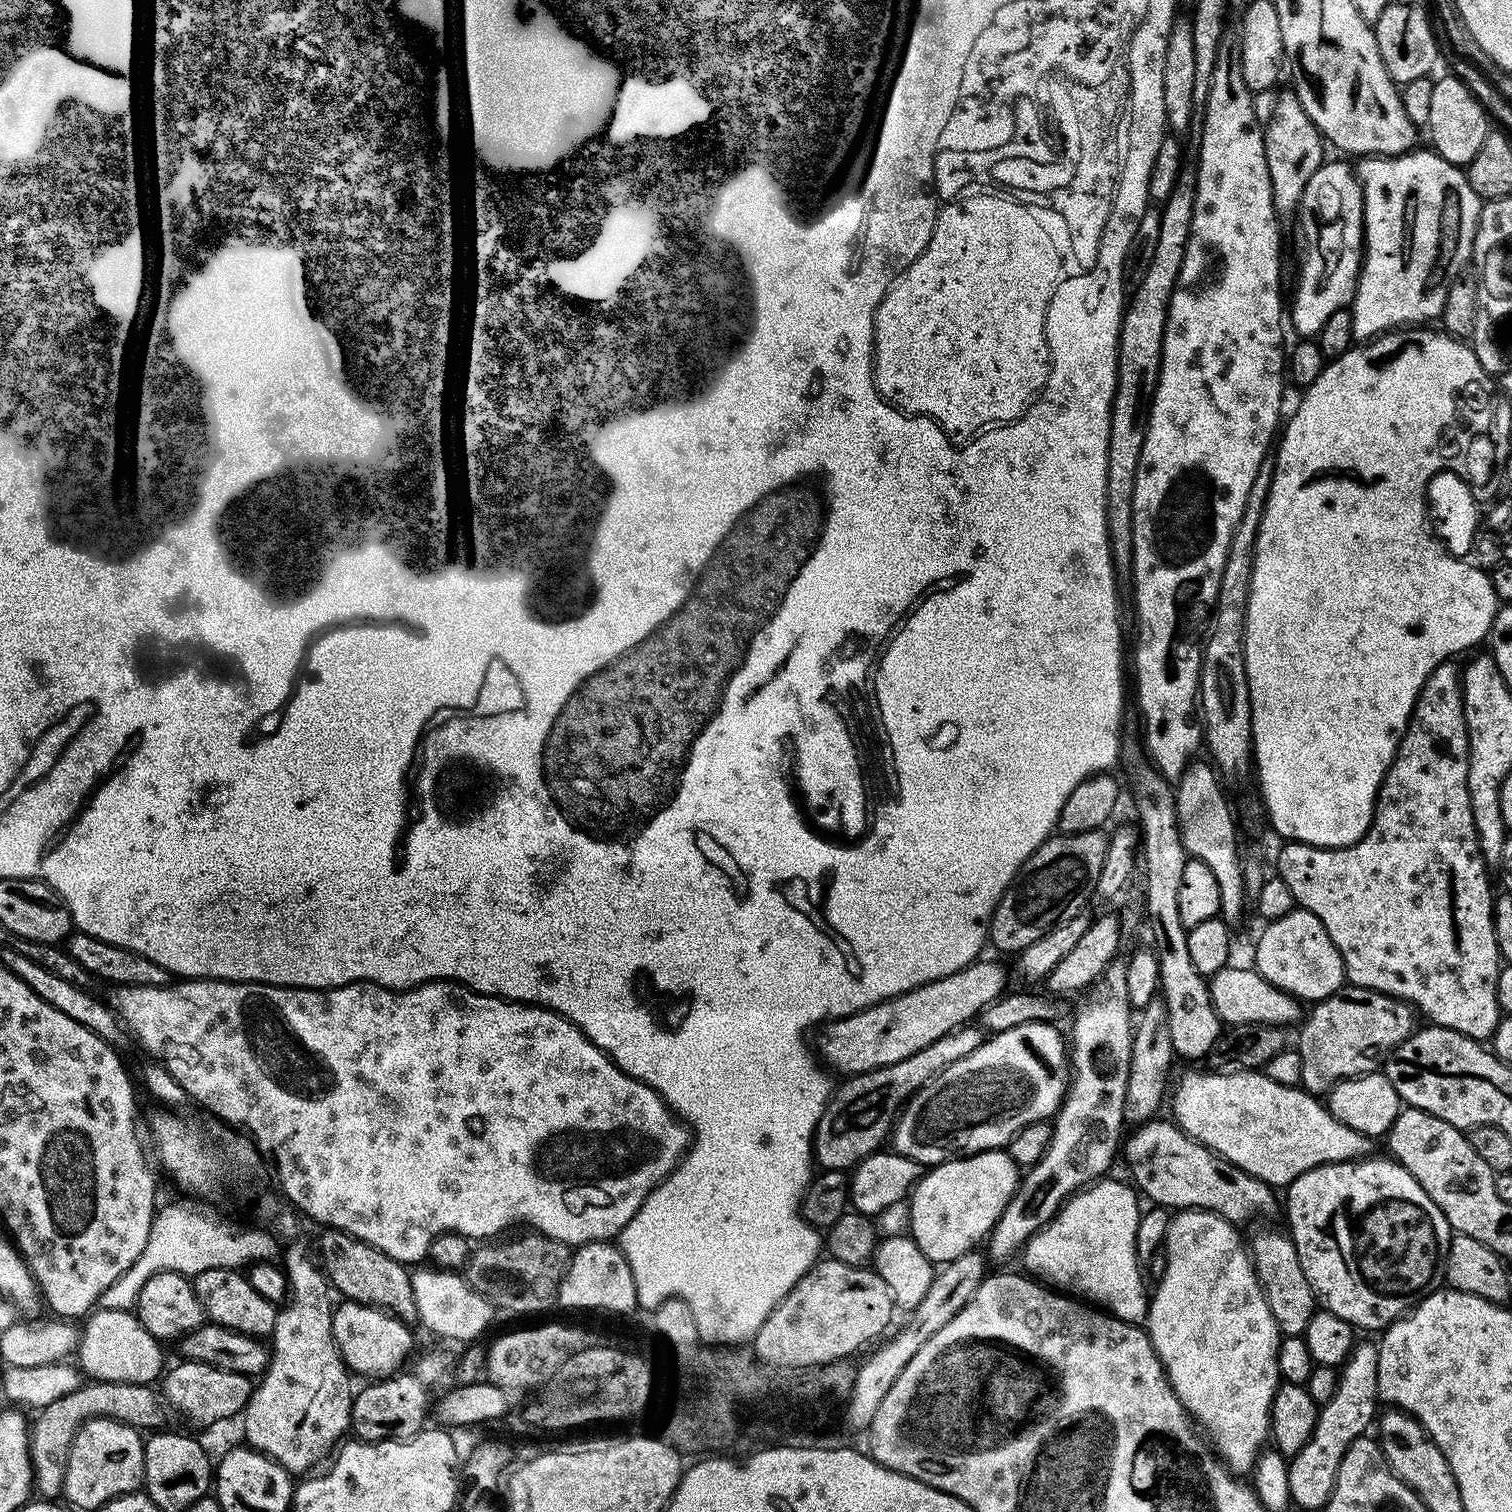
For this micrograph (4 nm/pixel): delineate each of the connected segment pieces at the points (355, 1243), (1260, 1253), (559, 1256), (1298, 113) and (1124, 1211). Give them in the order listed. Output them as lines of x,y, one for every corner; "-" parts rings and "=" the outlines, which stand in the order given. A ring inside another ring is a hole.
324,1228
321,1233
319,1263
331,1287
337,1293
340,1291
344,1300
356,1300
359,1304
371,1304
374,1308
383,1308
385,1312
391,1312
405,1322
417,1319
412,1275
405,1265
382,1254
382,1250
354,1239
349,1232
337,1228
=
1281,1232
1258,1233
1252,1244
1250,1240
1250,1255
1266,1302
1280,1328
1281,1337
1303,1336
1310,1326
1310,1318
1314,1318
1318,1311
1318,1301
1314,1290
1310,1290
1310,1282
1306,1282
1306,1274
1302,1274
1302,1262
1298,1262
1298,1250
1291,1235
=
528,1234
517,1240
484,1242
481,1248
473,1247
462,1275
468,1287
482,1294
492,1303
493,1309
505,1308
508,1312
544,1312
556,1304
556,1295
562,1278
572,1259
573,1249
558,1238
543,1234
=
1288,90
1276,100
1276,113
1272,121
1267,121
1264,133
1264,149
1266,162
1270,166
1270,182
1272,197
1277,213
1295,213
1300,207
1300,199
1306,190
1306,182
1314,178
1314,170
1318,170
1326,159
1326,141
1314,122
1306,114
1302,102
1295,91
=
1101,1178
1080,1189
1062,1205
1049,1224
1028,1239
1022,1249
1023,1271
1061,1293
1091,1302
1128,1324
1143,1325
1146,1280
1136,1255
1142,1207
1136,1201
1138,1192
1131,1183
1108,1179

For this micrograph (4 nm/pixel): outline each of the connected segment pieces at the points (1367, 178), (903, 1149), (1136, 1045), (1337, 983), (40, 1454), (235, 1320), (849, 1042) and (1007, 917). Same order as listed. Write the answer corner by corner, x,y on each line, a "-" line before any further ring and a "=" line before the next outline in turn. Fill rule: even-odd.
1434,150
1420,151
1403,152
1400,156
1368,156
1359,161
1360,168
1358,164
1360,185
1364,188
1364,262
1360,265
1360,277
1356,283
1350,311
1354,322
1354,337
1360,342
1367,342
1385,332
1399,330
1405,326
1424,326
1432,320
1435,321
1446,302
1448,285
1465,271
1464,263
1467,265
1472,258
1472,243
1476,237
1482,207
1480,196
1474,194
1463,167
1446,162
=
1030,1023
997,1032
974,1054
942,1070
900,1109
890,1133
891,1147
922,1166
935,1166
957,1157
1003,1149
1028,1124
1051,1121
1060,1111
1070,1079
1070,1052
1056,1028
1055,1023
=
1157,998
1139,1009
1132,1033
1130,1074
1126,1082
1124,1103
1124,1119
1129,1125
1139,1126
1159,1113
1156,1111
1159,1110
1163,1100
1165,1103
1166,1091
1170,1086
1168,1071
1172,1068
1172,1060
1174,1061
1174,1053
1170,1042
1170,1014
1166,1010
1163,999
=
1301,908
1269,921
1254,950
1254,968
1273,986
1304,1002
1324,1000
1345,985
1346,974
1341,955
1331,942
1322,922
-
1308,1000
1308,1001
1307,1001
=
88,1380
78,1386
76,1390
65,1394
62,1398
57,1398
50,1402
45,1408
39,1409
35,1413
36,1421
33,1419
30,1424
30,1435
28,1437
28,1455
32,1458
32,1479
37,1493
41,1492
41,1497
56,1498
64,1491
64,1479
66,1478
66,1466
70,1458
70,1450
74,1438
81,1428
89,1420
117,1420
119,1424
129,1424
137,1430
160,1430
170,1417
168,1401
164,1399
159,1391
155,1392
152,1384
135,1384
134,1382
106,1382
105,1380
=
211,1268
191,1277
192,1289
202,1306
205,1317
213,1324
221,1324
230,1330
238,1330
247,1336
271,1337
276,1325
277,1305
271,1304
254,1286
247,1275
235,1268
=
977,959
954,974
926,982
901,996
864,1008
853,1016
827,1021
815,1033
814,1048
819,1059
829,1069
837,1068
843,1074
869,1072
871,1068
902,1062
902,1058
926,1050
930,1042
938,1042
946,1033
965,1027
984,1008
1005,995
1008,988
1007,970
996,960
984,959
=
1095,830
1078,834
1053,834
1038,845
1034,854
1028,856
1025,864
1016,871
1016,877
1011,886
1002,894
998,906
992,912
992,919
988,921
988,940
1000,952
1019,954
1030,942
1038,942
1042,934
1046,934
1061,920
1067,920
1077,911
1076,908
1095,889
1096,879
1102,870
1102,858
1106,858
1108,836
1103,831

